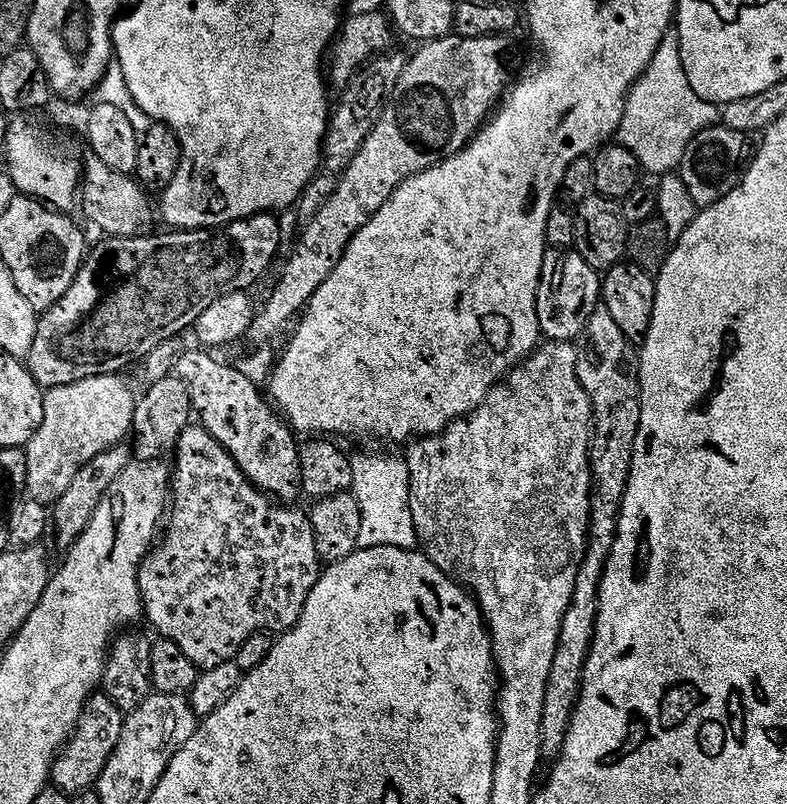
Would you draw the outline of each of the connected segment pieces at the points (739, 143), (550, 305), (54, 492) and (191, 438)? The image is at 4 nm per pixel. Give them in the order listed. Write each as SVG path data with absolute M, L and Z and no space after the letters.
M723 126L708 128L692 139L684 161L680 163L678 175L688 188L697 209L703 210L722 202L722 198L729 196L743 182L754 156L754 144L748 140L751 140L749 133Z
M564 250L560 260L551 261L546 282L541 282L536 291L536 309L540 334L545 341L557 344L576 342L587 333L588 323L602 304L602 276L586 262L579 251Z
M117 374L115 376L91 376L90 378L86 378L85 380L79 380L78 382L74 382L73 384L67 384L66 386L58 386L57 388L50 388L45 391L44 394L44 421L42 422L42 426L40 429L36 431L34 434L34 438L32 441L27 444L26 447L26 459L24 462L24 466L22 469L22 488L29 492L27 494L33 501L36 501L39 504L43 504L45 506L55 505L64 494L66 494L67 490L70 489L70 484L74 480L74 476L82 470L91 459L95 458L96 455L100 455L103 452L110 451L111 448L119 445L121 441L125 439L132 431L132 419L134 418L134 414L136 413L136 401L137 397L135 395L132 396L132 392L128 389L128 384L124 381L125 377L123 375Z
M196 426L185 431L175 445L176 472L170 476L170 515L166 520L166 532L168 537L157 543L152 551L145 556L144 561L136 573L138 586L140 587L140 600L142 601L142 612L148 620L173 644L179 655L192 663L198 670L207 670L214 666L222 666L237 659L240 647L251 638L255 632L276 632L283 634L293 628L300 620L302 610L308 601L308 595L314 590L314 586L322 575L322 561L316 549L316 539L312 533L312 521L307 515L295 512L295 507L281 506L273 502L265 493L261 492L255 484L244 477L244 472L236 464L233 456L219 444L210 433L205 432L203 427Z

